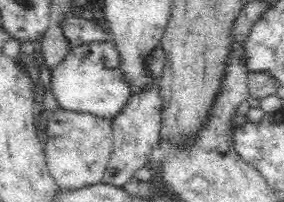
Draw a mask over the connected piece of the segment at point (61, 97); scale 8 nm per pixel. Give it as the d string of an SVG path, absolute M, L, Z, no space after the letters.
M108 41L71 46L68 54L51 70L51 91L59 107L76 113L88 113L102 119L114 119L132 96L129 84L119 70L119 52Z

